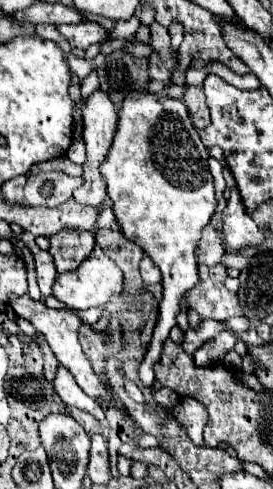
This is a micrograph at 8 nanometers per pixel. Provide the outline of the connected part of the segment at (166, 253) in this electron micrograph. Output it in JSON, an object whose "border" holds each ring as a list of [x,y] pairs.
{"border":[[[131,92],[123,104],[117,122],[117,132],[113,136],[113,144],[101,164],[101,176],[107,182],[107,196],[113,200],[113,212],[115,218],[123,230],[123,234],[139,244],[145,254],[159,266],[163,274],[163,298],[161,298],[161,316],[153,332],[151,346],[145,354],[149,356],[159,356],[161,354],[161,340],[169,336],[169,330],[177,324],[177,304],[179,298],[193,288],[199,282],[199,268],[197,268],[197,258],[195,258],[195,248],[197,242],[201,240],[203,228],[209,224],[217,200],[213,192],[213,176],[209,172],[209,152],[203,146],[193,120],[187,112],[187,106],[181,100],[169,98],[165,94],[149,94],[149,92]]]}

